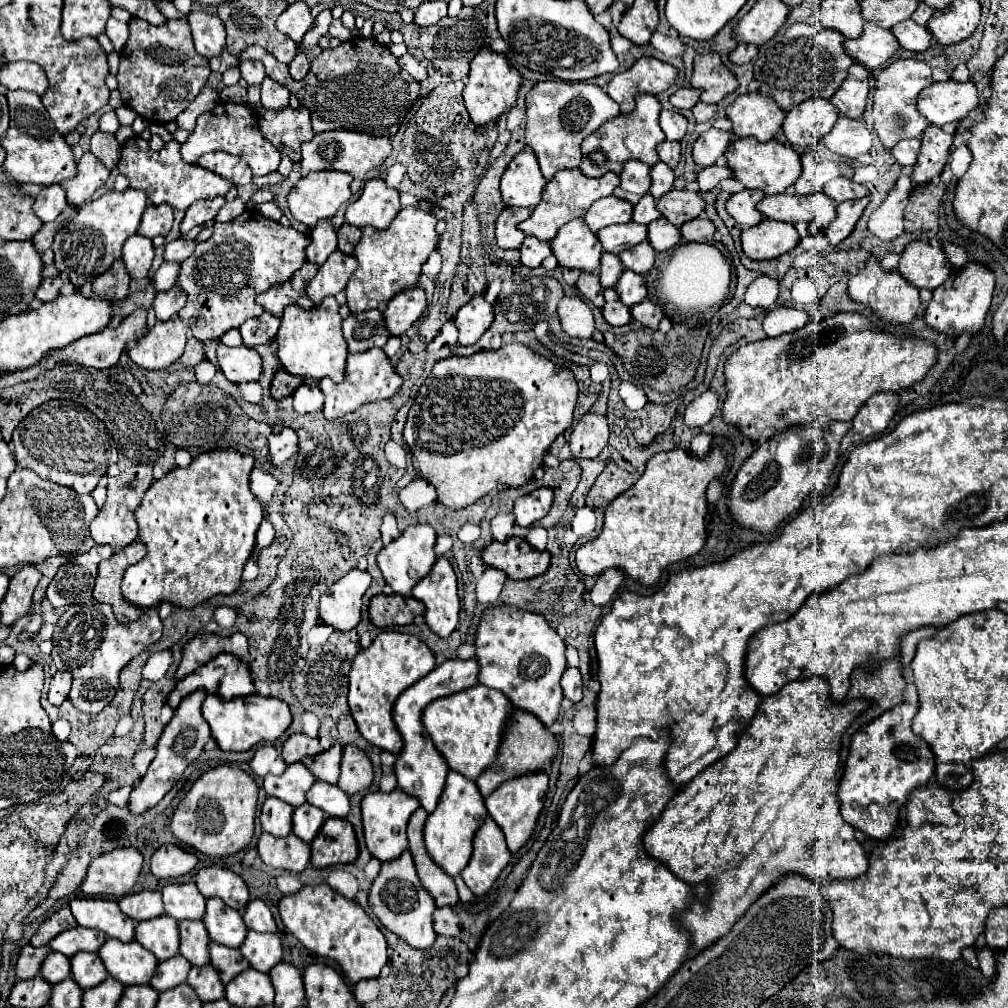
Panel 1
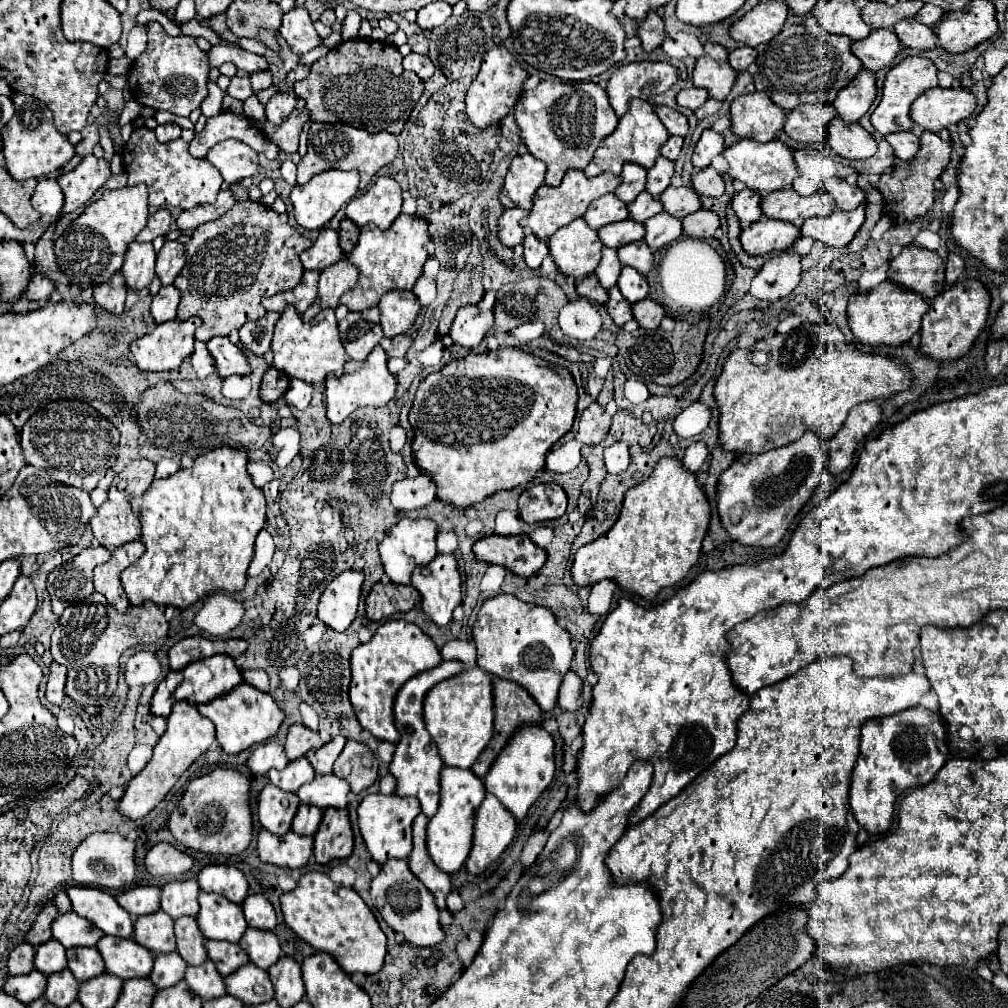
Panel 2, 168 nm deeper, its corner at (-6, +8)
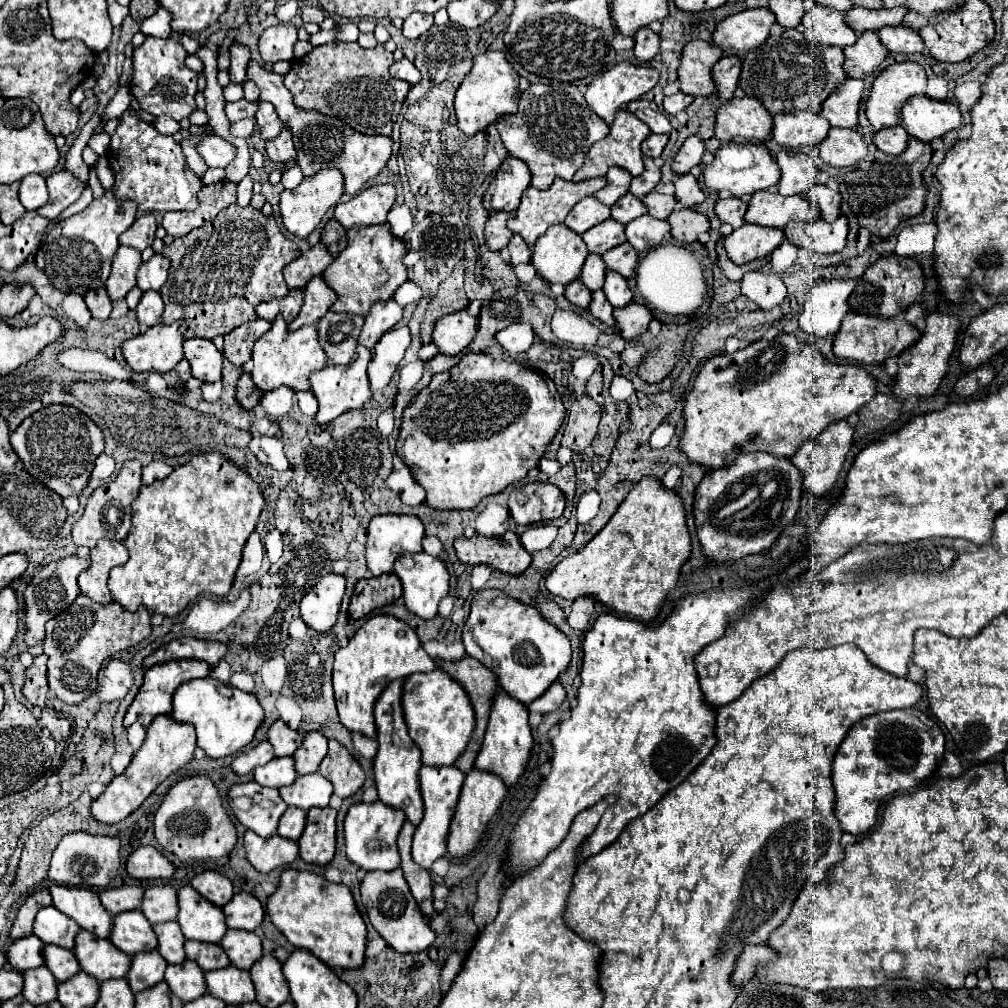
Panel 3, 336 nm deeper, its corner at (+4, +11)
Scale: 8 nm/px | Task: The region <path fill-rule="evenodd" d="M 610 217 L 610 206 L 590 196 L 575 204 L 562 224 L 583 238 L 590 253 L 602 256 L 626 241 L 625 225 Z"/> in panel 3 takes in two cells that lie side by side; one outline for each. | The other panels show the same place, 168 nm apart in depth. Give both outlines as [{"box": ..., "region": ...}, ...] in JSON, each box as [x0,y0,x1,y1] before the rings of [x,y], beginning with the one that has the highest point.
[{"box":[562,196,610,235],"region":[[[590,196],[575,204],[562,224],[566,224],[567,228],[573,230],[575,234],[581,235],[610,217],[610,206],[606,206],[595,196]]]},{"box":[580,218,626,256],"region":[[[611,218],[580,235],[590,253],[602,256],[626,241],[625,225]]]}]

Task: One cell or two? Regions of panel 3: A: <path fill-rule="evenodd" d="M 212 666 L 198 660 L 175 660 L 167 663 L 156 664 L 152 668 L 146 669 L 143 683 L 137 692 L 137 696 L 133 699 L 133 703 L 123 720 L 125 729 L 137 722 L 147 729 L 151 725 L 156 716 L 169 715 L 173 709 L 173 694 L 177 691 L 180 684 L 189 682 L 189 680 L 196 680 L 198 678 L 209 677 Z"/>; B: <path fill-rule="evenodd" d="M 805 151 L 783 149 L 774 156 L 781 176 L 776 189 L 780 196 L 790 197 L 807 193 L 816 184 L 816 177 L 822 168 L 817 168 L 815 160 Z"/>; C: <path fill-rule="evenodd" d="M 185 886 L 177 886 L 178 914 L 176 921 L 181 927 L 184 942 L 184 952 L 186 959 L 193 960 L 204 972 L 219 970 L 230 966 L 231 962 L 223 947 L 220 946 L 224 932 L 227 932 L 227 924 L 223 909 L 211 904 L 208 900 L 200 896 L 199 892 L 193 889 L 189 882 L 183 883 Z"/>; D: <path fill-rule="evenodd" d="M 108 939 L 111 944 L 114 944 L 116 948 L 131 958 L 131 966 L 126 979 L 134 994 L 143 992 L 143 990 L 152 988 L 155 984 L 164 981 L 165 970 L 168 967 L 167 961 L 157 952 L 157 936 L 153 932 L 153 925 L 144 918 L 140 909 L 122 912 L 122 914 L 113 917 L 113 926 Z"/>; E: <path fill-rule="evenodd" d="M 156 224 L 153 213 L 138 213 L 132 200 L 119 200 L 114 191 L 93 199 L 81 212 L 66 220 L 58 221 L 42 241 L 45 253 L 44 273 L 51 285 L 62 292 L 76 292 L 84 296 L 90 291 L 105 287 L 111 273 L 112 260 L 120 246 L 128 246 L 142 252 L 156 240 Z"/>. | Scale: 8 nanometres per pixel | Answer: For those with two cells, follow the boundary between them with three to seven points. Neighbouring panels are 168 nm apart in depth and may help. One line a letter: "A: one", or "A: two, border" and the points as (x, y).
A: one
B: one
C: two, border (186, 939), (203, 941), (219, 944)
D: two, border (156, 949), (138, 952), (129, 956)
E: two, border (139, 214), (119, 237), (118, 241), (120, 243)

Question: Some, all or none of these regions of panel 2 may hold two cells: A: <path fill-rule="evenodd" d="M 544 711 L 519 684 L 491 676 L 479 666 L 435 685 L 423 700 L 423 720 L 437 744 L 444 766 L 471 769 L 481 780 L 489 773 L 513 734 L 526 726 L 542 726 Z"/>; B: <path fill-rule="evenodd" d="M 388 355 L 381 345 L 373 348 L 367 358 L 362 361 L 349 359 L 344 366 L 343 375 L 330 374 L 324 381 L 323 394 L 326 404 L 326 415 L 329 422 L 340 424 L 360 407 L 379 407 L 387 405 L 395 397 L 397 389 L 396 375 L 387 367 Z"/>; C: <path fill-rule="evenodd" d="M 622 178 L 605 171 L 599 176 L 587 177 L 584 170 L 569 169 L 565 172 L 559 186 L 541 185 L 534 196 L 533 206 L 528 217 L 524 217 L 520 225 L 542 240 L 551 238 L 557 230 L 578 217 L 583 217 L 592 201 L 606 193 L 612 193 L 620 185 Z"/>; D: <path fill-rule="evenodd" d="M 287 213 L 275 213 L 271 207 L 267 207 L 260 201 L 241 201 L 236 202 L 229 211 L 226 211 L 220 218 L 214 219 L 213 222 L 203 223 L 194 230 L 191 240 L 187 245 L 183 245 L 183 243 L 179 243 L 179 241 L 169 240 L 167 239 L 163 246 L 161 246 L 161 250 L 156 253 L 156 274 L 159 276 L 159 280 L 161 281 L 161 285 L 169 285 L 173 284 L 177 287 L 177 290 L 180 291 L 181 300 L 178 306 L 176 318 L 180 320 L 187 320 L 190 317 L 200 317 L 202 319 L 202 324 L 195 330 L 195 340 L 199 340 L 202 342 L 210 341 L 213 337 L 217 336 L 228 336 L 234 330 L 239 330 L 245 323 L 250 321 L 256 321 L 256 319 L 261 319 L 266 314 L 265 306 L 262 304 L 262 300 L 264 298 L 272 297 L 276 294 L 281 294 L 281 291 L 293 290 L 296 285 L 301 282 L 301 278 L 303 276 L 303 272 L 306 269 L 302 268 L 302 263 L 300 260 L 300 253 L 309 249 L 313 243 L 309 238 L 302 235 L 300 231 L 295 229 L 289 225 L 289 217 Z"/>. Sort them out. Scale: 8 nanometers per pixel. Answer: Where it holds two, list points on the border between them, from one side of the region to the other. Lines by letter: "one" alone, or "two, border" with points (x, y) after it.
A: two, border (492, 676), (493, 733), (488, 744), (471, 768)
B: one
C: one
D: two, border (186, 245), (184, 265), (171, 283)

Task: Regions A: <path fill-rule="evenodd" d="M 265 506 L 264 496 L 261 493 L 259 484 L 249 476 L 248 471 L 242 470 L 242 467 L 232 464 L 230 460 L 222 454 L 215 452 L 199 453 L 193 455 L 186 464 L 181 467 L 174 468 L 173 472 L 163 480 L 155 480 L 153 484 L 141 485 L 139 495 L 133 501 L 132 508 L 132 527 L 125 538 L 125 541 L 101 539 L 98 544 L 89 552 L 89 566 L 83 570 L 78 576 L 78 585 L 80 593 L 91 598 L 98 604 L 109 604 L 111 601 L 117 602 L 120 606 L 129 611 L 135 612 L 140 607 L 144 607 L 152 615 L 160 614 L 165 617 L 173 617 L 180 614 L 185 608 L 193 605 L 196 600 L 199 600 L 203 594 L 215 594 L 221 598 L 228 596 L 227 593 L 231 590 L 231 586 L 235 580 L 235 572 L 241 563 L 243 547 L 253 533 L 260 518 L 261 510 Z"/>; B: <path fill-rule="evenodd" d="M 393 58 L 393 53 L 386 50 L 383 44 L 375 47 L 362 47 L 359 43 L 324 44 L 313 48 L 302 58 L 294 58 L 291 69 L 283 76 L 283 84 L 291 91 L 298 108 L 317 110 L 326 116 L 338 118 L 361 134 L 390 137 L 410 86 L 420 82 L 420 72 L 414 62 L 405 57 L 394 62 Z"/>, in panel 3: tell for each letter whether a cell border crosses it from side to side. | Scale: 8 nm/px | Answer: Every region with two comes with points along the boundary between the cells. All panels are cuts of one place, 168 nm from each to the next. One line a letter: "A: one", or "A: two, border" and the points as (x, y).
A: two, border (123, 541), (128, 558), (113, 567), (107, 576), (108, 591), (112, 600)
B: two, border (394, 62), (388, 68), (388, 72), (393, 77), (402, 79), (410, 85)

